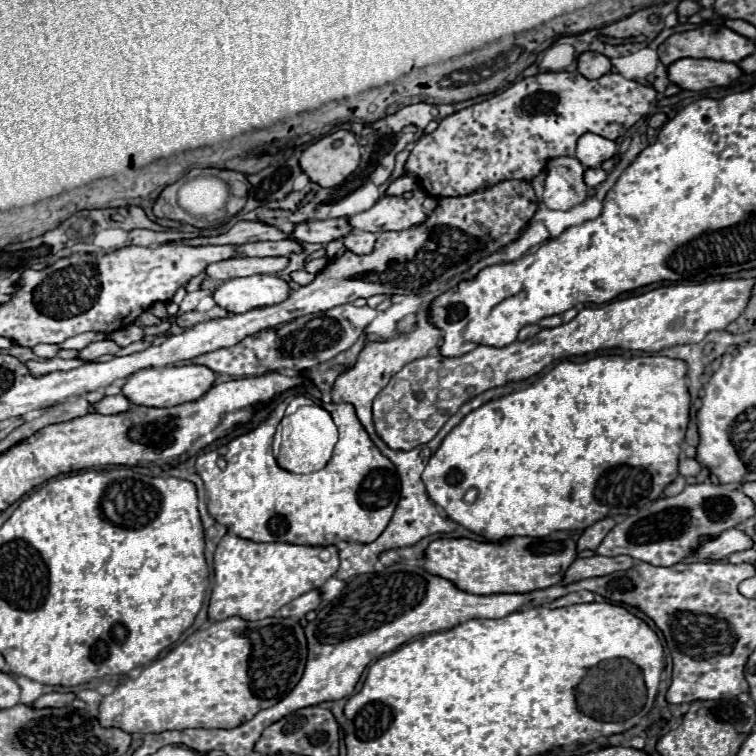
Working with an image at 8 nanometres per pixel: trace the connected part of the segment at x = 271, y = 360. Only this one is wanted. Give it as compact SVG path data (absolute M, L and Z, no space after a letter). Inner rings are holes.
M351 303L333 307L329 311L305 315L301 319L289 321L281 327L267 329L267 333L245 337L241 343L225 349L217 349L205 355L199 355L187 363L205 365L213 373L225 373L233 377L249 377L249 375L263 375L267 371L279 371L289 369L291 373L301 373L305 369L315 367L321 361L331 359L333 355L349 349L365 331L365 327L377 317L377 311L369 305L355 307ZM321 351L321 355L317 355ZM323 353L327 353L323 357Z

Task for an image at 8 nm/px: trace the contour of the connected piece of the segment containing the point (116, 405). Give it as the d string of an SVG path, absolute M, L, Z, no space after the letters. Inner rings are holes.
M113 395L113 397L103 397L101 401L91 405L97 413L101 415L115 415L115 413L123 413L131 407L131 403L123 397L123 395Z

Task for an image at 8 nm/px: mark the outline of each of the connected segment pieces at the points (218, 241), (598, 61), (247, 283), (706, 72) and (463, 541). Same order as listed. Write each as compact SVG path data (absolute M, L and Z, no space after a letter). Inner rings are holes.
M239 221L227 233L211 235L211 237L193 237L183 239L181 243L187 245L241 245L249 241L279 241L289 237L287 233L279 231L277 227L259 223L259 221Z
M587 51L577 57L577 71L587 79L599 79L611 71L611 61L601 53Z
M251 275L221 281L211 297L229 313L245 313L285 301L289 297L289 287L277 275Z
M683 57L667 67L667 77L673 85L691 91L703 91L709 87L725 87L741 75L735 63L715 59L691 59Z
M551 533L547 537L509 537L495 543L481 543L467 537L445 537L429 543L423 555L423 569L473 595L531 593L557 585L575 557L575 541L561 533Z

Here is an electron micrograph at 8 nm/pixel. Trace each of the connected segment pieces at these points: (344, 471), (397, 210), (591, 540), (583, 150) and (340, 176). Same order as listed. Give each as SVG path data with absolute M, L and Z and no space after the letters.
M279 403L269 417L259 423L255 429L233 437L229 443L221 445L219 449L201 453L195 461L197 475L205 483L207 491L207 509L209 515L225 525L229 531L243 539L251 539L257 543L265 541L287 541L295 545L331 545L335 541L359 541L359 543L371 543L375 541L383 529L387 527L399 499L399 477L393 467L393 463L375 447L375 443L369 439L367 431L359 423L355 415L355 407L351 403L327 403L323 405L329 415L333 417L337 429L339 429L339 441L335 443L333 455L329 463L307 475L297 475L281 469L273 457L271 443L275 429L283 417L285 403Z
M417 189L410 199L383 195L371 209L349 217L349 225L371 233L409 229L413 223L421 223L421 219L425 219L425 198L426 193L422 189Z
M605 517L605 519L593 523L591 527L587 527L587 529L581 533L579 541L577 541L577 549L579 549L579 551L583 551L583 549L595 551L597 545L601 543L601 539L613 529L613 525L615 525L615 521L613 521L611 517Z
M583 133L577 141L575 157L583 167L599 167L605 159L611 159L617 153L615 141L609 141L595 133Z
M337 129L301 153L301 169L311 181L321 187L335 187L343 183L359 165L361 153L355 135L347 129Z

